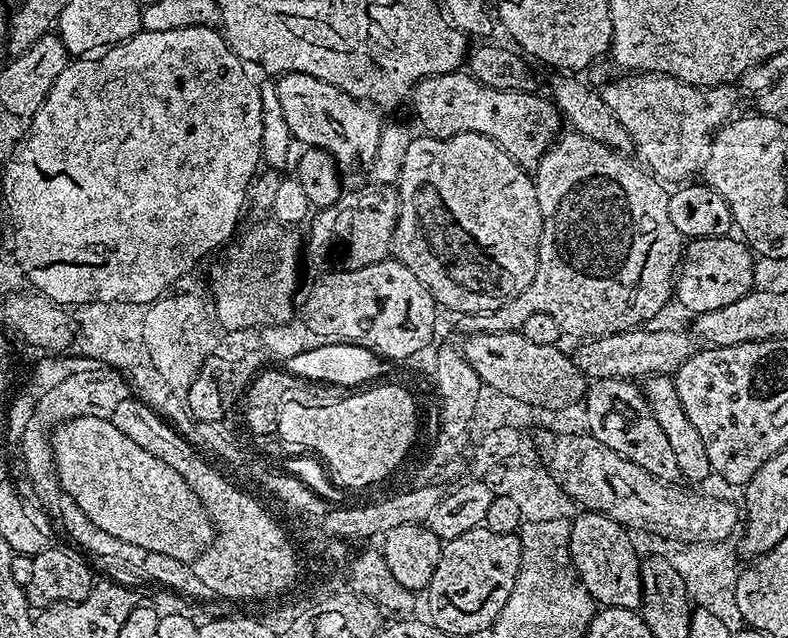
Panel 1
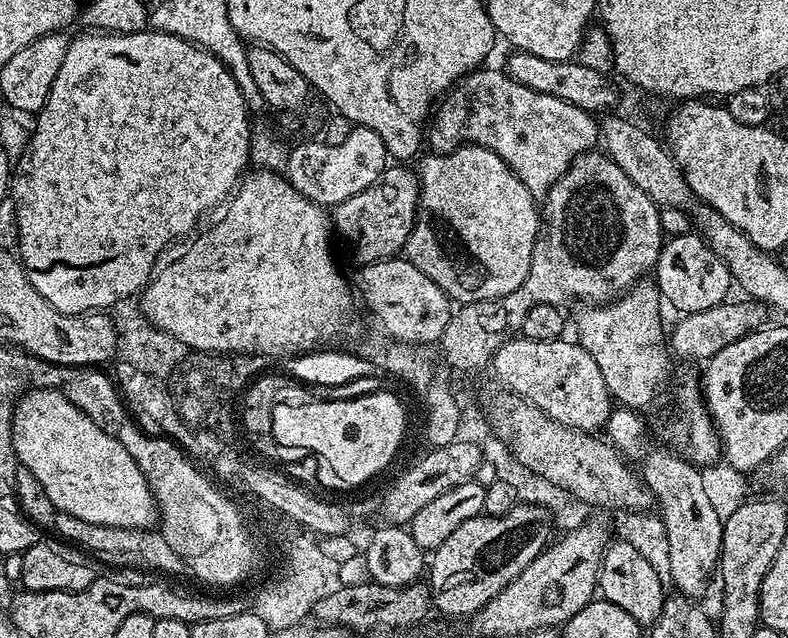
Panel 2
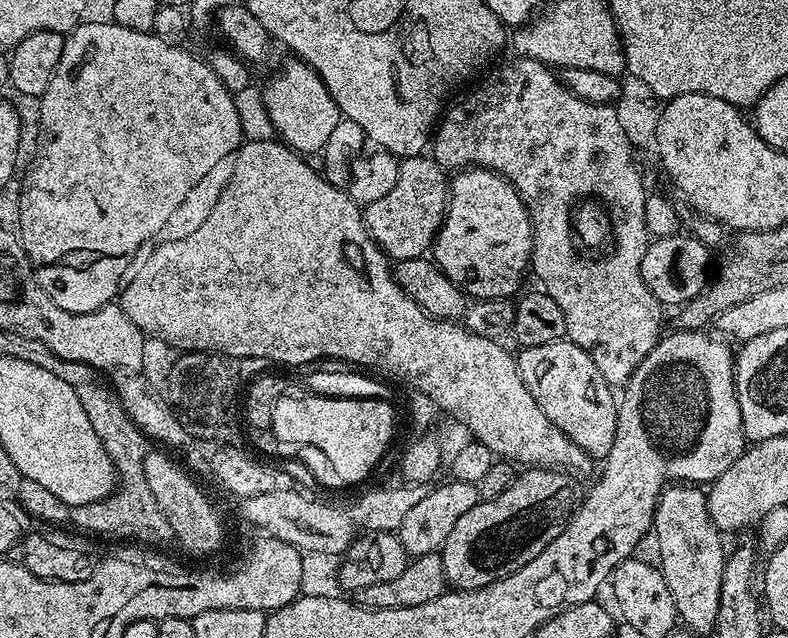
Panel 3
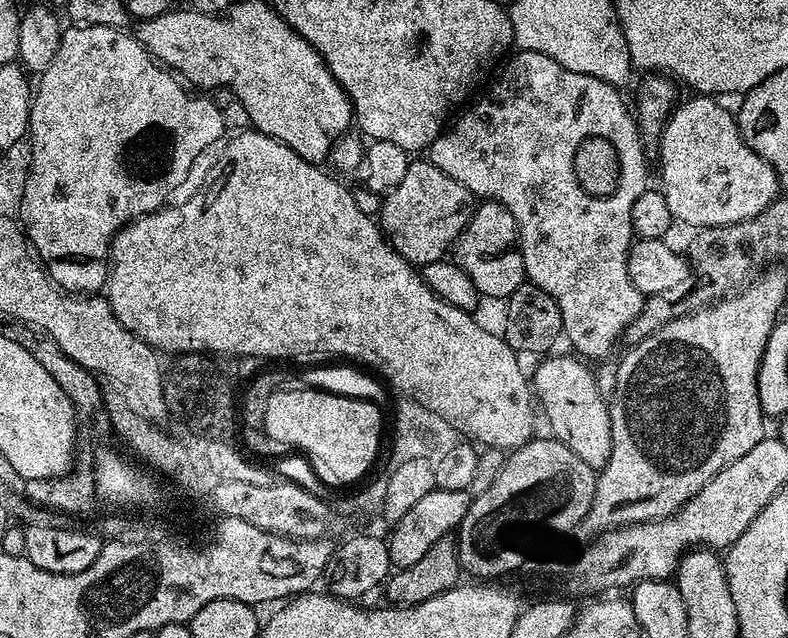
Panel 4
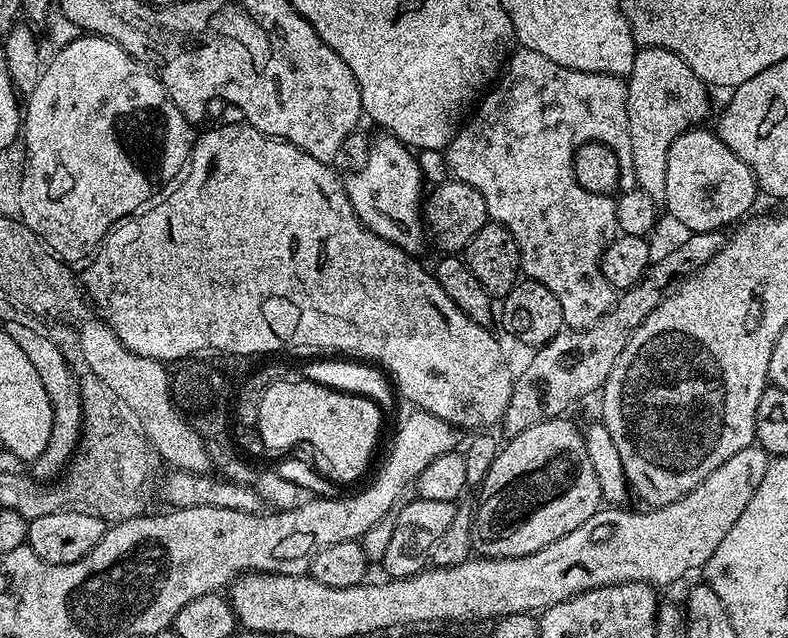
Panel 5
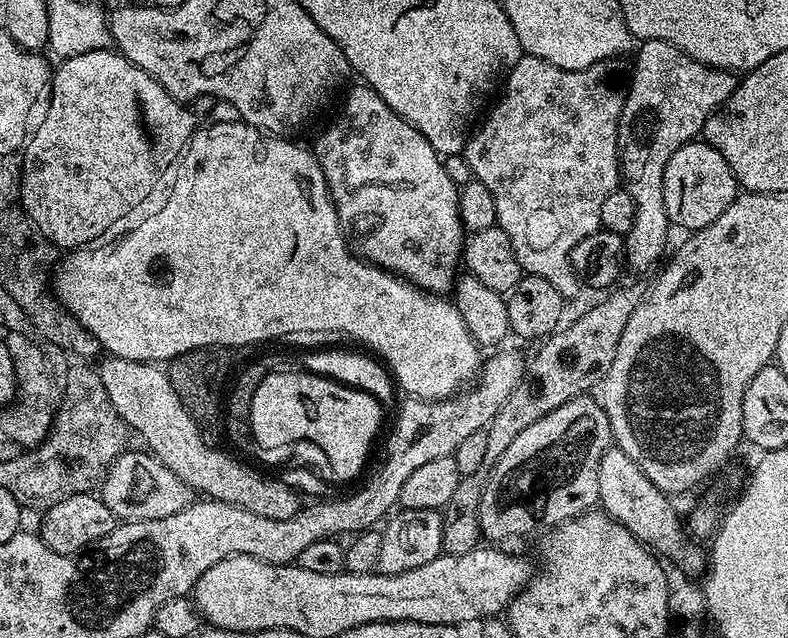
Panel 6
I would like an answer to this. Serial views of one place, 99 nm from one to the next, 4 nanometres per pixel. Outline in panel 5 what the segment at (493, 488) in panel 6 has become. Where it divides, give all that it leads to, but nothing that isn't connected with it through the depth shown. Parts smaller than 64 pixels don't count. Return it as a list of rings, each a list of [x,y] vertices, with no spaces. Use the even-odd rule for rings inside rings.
[[[553,418],[538,422],[538,426],[530,426],[530,430],[522,430],[518,435],[511,437],[507,443],[508,445],[506,445],[505,448],[503,445],[503,447],[497,451],[496,457],[494,458],[494,466],[490,466],[490,474],[486,474],[486,478],[478,486],[480,501],[474,504],[472,514],[473,553],[475,553],[477,557],[487,558],[489,560],[518,558],[526,554],[534,554],[538,550],[542,550],[542,546],[550,546],[550,542],[558,542],[558,538],[570,534],[570,530],[578,530],[578,526],[582,526],[582,522],[586,522],[586,518],[590,518],[595,512],[599,512],[602,507],[598,477],[594,474],[594,466],[590,466],[590,454],[586,454],[584,433],[579,427],[576,429],[575,426],[568,421],[568,418]]]

